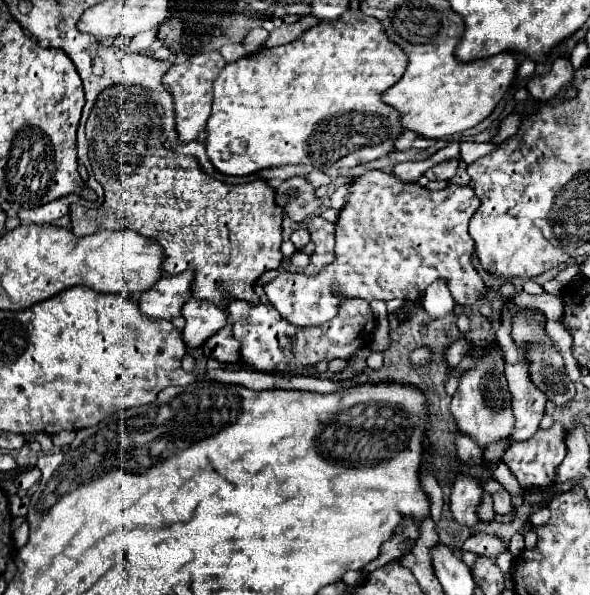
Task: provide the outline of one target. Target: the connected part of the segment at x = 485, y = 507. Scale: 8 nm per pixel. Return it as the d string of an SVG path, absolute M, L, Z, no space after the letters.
M485 495L485 497L483 497L477 513L479 513L479 519L481 519L481 521L485 521L485 523L487 523L487 521L493 521L495 511L493 511L493 499L491 499L491 495Z

